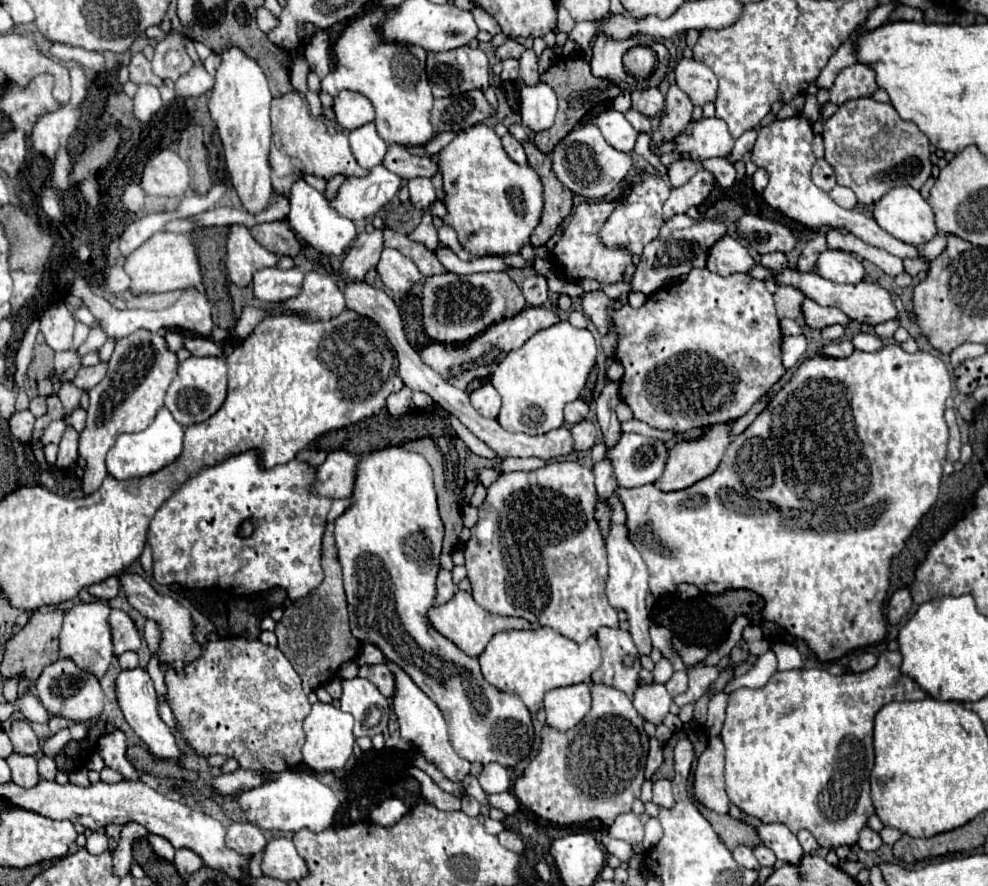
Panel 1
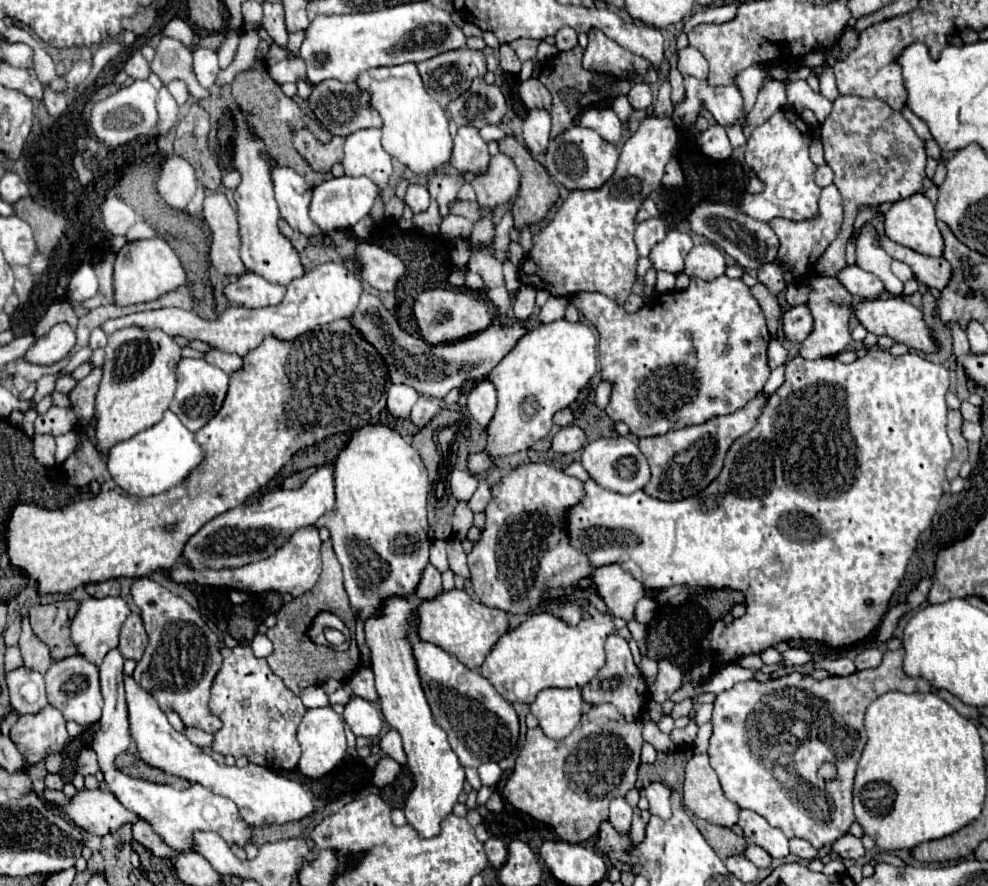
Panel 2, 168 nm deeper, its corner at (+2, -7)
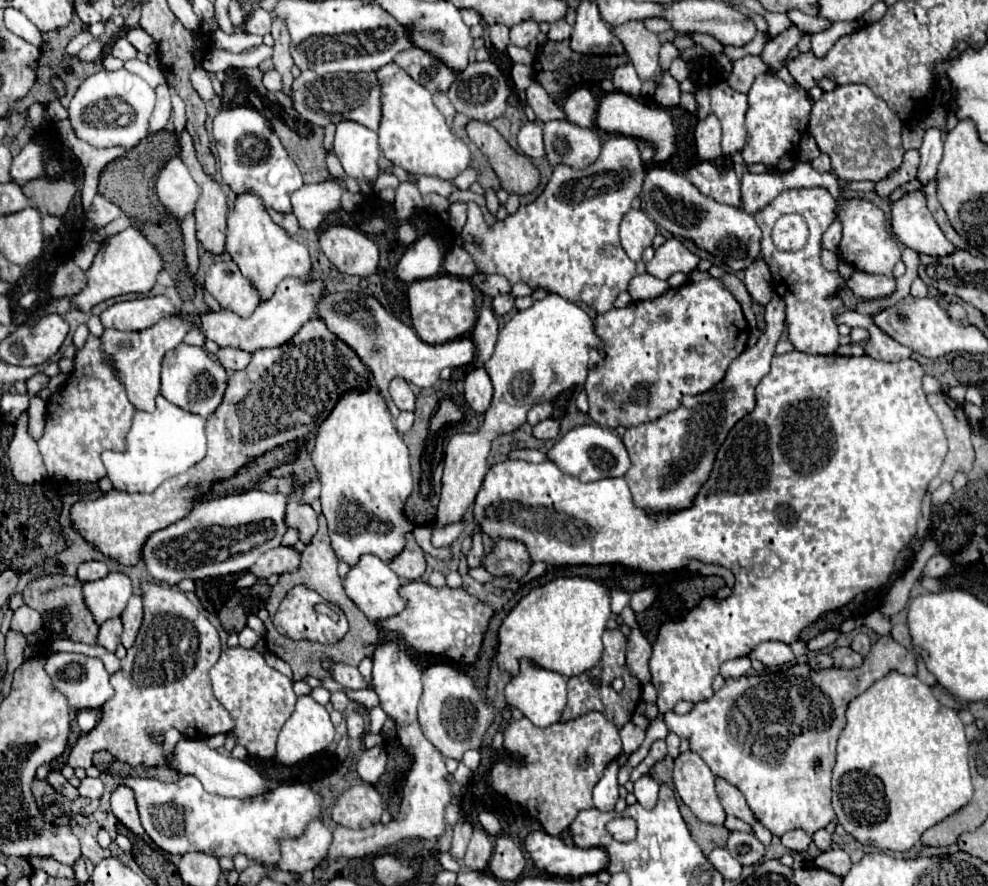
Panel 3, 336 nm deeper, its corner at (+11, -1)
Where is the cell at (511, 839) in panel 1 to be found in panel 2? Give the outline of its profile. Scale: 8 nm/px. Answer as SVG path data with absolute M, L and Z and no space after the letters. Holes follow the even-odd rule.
M489 838L485 842L485 854L487 854L489 866L493 870L499 870L505 864L505 858L507 858L507 846L499 838Z

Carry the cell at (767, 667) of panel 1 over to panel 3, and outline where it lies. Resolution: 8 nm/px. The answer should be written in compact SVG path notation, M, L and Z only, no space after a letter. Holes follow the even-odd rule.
M762 642L750 652L750 658L760 660L768 668L778 668L784 666L786 662L792 662L794 654L790 646L784 642Z

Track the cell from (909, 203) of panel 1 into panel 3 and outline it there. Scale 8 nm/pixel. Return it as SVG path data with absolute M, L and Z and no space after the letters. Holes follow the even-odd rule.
M920 190L904 194L890 206L892 234L910 250L928 256L946 256L956 248L944 238L942 230L934 222L926 208L926 198Z

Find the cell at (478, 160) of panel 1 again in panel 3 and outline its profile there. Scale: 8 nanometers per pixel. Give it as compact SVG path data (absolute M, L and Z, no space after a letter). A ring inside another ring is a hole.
M434 94L434 104L436 104L436 108L444 114L446 124L452 128L452 124L454 124L454 116L456 116L456 110L454 110L454 106L450 104L448 96L446 96L446 94Z

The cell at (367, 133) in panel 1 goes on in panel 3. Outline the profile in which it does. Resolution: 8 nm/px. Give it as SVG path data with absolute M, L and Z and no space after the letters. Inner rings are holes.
M340 122L336 126L334 154L338 156L344 172L358 180L364 180L368 186L374 186L380 166L380 148L378 134L370 128L364 128L358 122Z

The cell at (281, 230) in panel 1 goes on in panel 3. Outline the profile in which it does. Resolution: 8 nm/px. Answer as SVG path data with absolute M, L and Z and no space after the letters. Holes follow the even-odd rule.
M270 210L270 216L272 216L272 220L274 220L276 224L280 224L290 236L296 236L296 234L298 234L300 224L298 224L298 220L296 220L294 214L278 214L278 212Z

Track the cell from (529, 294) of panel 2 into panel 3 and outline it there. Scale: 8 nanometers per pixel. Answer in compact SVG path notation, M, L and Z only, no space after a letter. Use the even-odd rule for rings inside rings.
M502 294L502 296L496 296L494 300L492 300L492 308L494 308L494 312L498 314L498 316L504 316L504 314L508 314L512 308L514 308L514 296L512 294Z

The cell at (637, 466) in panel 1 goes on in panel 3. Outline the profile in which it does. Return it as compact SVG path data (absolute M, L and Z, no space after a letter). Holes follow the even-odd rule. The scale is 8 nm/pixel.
M588 424L588 426L576 426L570 430L566 436L562 436L554 448L548 452L548 458L566 474L572 474L584 482L592 480L602 480L602 478L620 478L628 472L630 460L628 452L622 444L622 438L614 434L608 428L602 428L598 424Z

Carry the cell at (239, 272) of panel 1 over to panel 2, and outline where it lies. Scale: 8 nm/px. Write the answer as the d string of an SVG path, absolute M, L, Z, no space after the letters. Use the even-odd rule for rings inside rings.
M209 192L205 196L203 216L213 232L211 252L209 252L211 264L221 274L241 276L245 272L245 266L239 258L241 238L237 230L237 214L223 192Z

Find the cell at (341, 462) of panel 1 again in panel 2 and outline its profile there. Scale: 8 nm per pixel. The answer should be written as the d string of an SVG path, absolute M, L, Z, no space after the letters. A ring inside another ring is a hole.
M321 466L309 476L309 480L297 490L273 490L263 494L259 500L243 502L241 506L209 520L197 534L193 534L181 558L193 570L223 570L223 568L241 568L251 562L265 560L273 556L295 530L311 526L327 510L335 506L335 486L333 486L333 468Z

